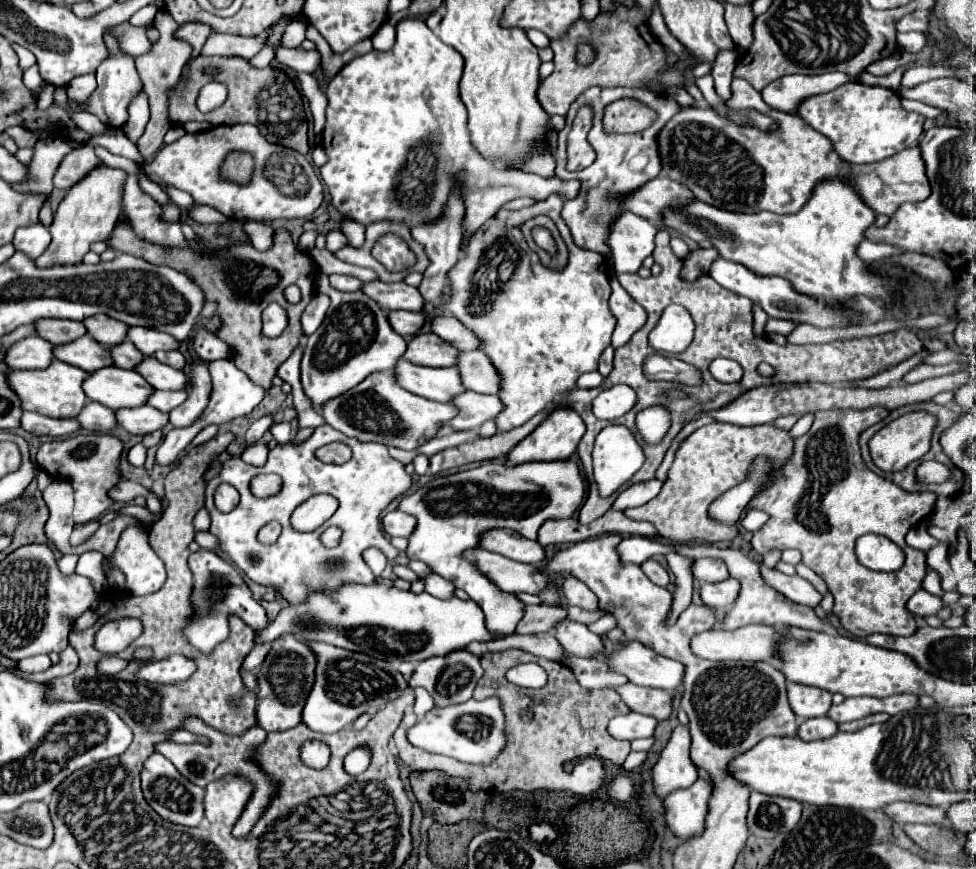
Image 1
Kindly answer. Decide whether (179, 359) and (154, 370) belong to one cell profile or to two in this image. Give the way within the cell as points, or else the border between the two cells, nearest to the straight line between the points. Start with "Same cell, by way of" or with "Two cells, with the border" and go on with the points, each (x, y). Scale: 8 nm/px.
Two cells, with the border (154, 356), (157, 360), (159, 360), (159, 362), (164, 362), (165, 364), (168, 364), (169, 366), (172, 366), (173, 368), (179, 370), (183, 369)

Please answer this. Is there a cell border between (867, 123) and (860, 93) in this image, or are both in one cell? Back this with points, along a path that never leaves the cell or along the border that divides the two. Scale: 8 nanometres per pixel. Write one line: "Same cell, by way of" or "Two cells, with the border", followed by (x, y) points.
Same cell, by way of (858, 108)

